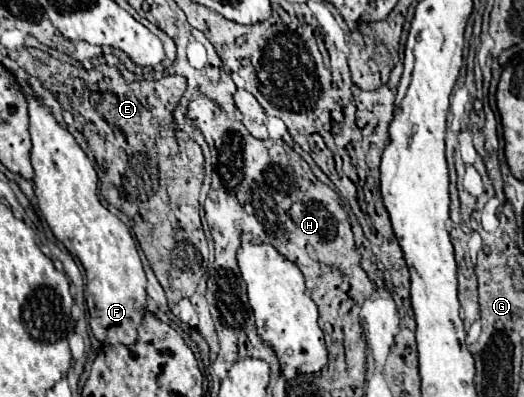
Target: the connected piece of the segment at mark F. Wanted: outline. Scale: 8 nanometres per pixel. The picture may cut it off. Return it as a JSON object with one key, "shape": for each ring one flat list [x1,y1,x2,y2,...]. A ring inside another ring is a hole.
{"shape":[[21,85,21,91,27,95,29,101,29,117,31,117,31,139,33,139,33,151,31,151,31,163,35,169,35,195,37,205,45,221,49,223,53,235,69,249,71,255,79,257,79,261,85,267,85,301,89,307,89,325,93,335,105,343,105,345,133,345,137,341,137,327,143,323,143,317,147,315,147,277,141,267,141,259,135,247,135,241,127,229,125,223,121,223,113,213,109,213,107,207,99,203,97,197,97,173,87,159,85,151,77,145,75,137,61,129,61,125,55,121,51,111,41,103,39,97,33,95,31,87]]}

